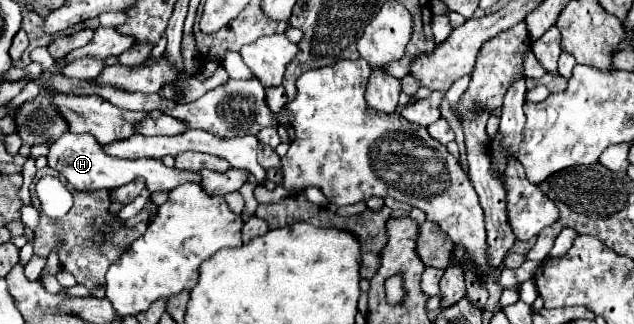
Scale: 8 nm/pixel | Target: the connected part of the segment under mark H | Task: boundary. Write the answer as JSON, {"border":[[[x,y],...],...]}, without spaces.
{"border":[[[65,133],[57,143],[49,149],[49,167],[55,169],[69,185],[77,191],[97,191],[97,189],[117,189],[121,185],[131,183],[137,177],[147,181],[147,189],[153,191],[171,191],[185,181],[201,181],[199,173],[169,169],[161,159],[115,159],[103,151],[103,145],[93,135],[75,135]]]}

